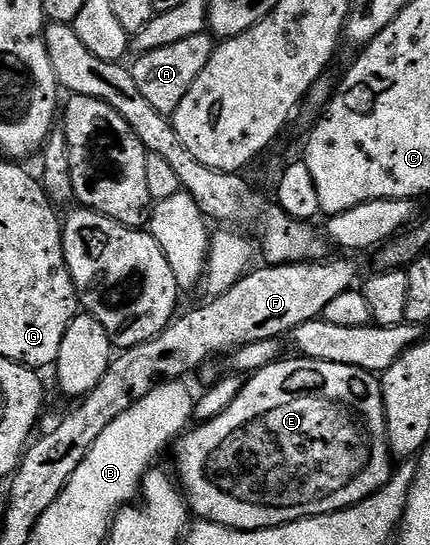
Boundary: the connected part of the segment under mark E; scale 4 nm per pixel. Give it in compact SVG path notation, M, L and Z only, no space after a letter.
M294 355L294 358L273 361L268 367L253 374L243 387L242 393L233 394L232 400L220 415L211 421L195 424L193 428L182 434L176 442L178 449L177 480L185 494L186 504L195 518L211 521L229 529L274 529L277 525L287 525L305 517L319 517L335 513L341 509L350 509L353 505L361 505L364 499L374 496L379 489L385 487L392 476L392 454L386 434L386 416L384 415L384 399L382 383L375 374L364 371L360 367L344 367L344 363L324 363L311 357Z

